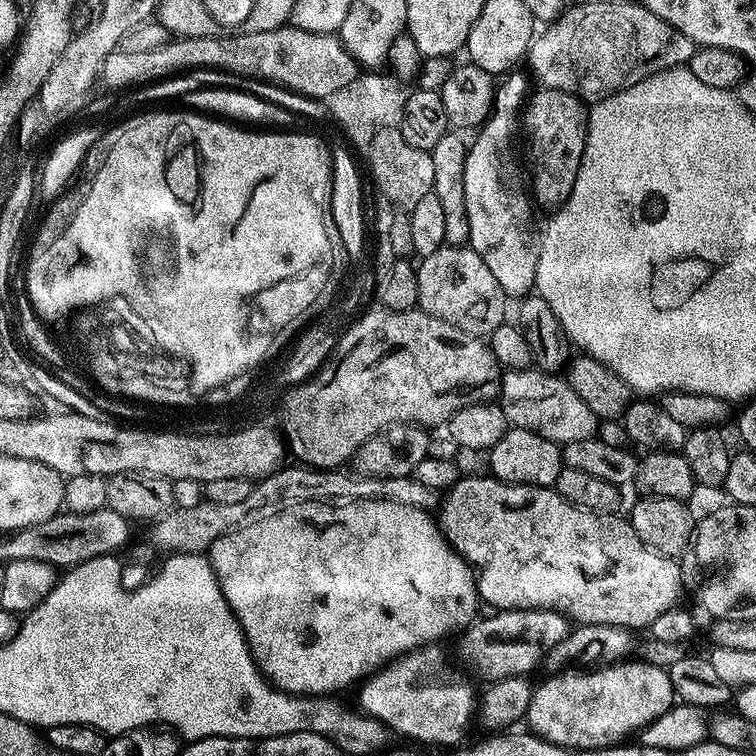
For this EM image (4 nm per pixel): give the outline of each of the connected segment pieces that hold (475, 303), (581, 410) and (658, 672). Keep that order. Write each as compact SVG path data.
M445 246L434 250L434 254L419 261L416 273L421 312L442 322L450 322L450 326L481 338L491 336L499 324L505 323L506 297L502 286L498 286L486 262L482 262L480 255L470 246Z
M533 366L522 370L507 369L500 377L498 403L513 428L542 434L561 446L570 442L593 439L598 432L596 415L574 394L563 375L545 372Z
M632 658L599 670L565 670L547 678L549 680L535 685L526 724L532 727L529 729L540 739L548 741L549 744L557 744L560 748L583 750L619 745L623 736L630 732L637 733L650 722L654 722L654 718L666 714L666 710L670 710L674 703L672 683L667 671L648 664L643 658Z

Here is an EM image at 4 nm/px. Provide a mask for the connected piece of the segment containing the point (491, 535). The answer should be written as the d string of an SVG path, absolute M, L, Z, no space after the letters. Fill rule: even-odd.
M485 474L485 476L468 476L465 475L463 478L457 480L453 488L449 488L447 492L443 493L442 499L438 504L438 513L440 512L440 518L438 516L438 525L440 532L443 533L445 540L449 547L453 549L459 555L465 563L472 566L474 569L474 575L476 577L476 591L479 599L484 600L489 604L489 609L492 610L507 610L509 608L550 608L553 612L560 612L562 615L568 617L569 621L579 622L580 624L609 624L610 626L622 626L623 628L631 628L633 630L644 630L651 629L654 618L659 618L661 614L666 614L666 610L677 607L678 601L676 600L680 596L680 568L676 565L677 561L670 556L663 556L658 554L654 550L650 550L650 546L646 546L646 542L642 542L642 538L638 538L638 534L634 530L634 526L627 519L623 520L623 515L613 514L610 516L603 516L597 512L588 512L584 508L574 506L570 502L566 502L566 498L562 498L558 495L555 487L550 488L539 488L538 486L530 486L529 484L511 484L505 480L497 480L495 476L491 474Z

